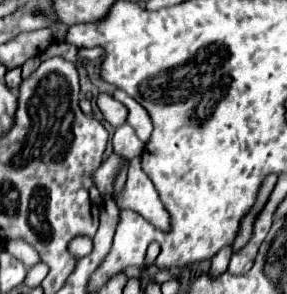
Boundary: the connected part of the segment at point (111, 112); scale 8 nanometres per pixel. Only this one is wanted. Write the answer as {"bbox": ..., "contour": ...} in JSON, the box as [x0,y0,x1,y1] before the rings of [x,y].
{"bbox":[97,94,127,128],"contour":[[[99,94],[97,96],[97,104],[99,104],[99,110],[103,112],[105,120],[111,126],[119,128],[119,126],[125,124],[125,120],[127,120],[127,108],[121,102],[117,102],[115,98],[111,98],[111,94]]]}

